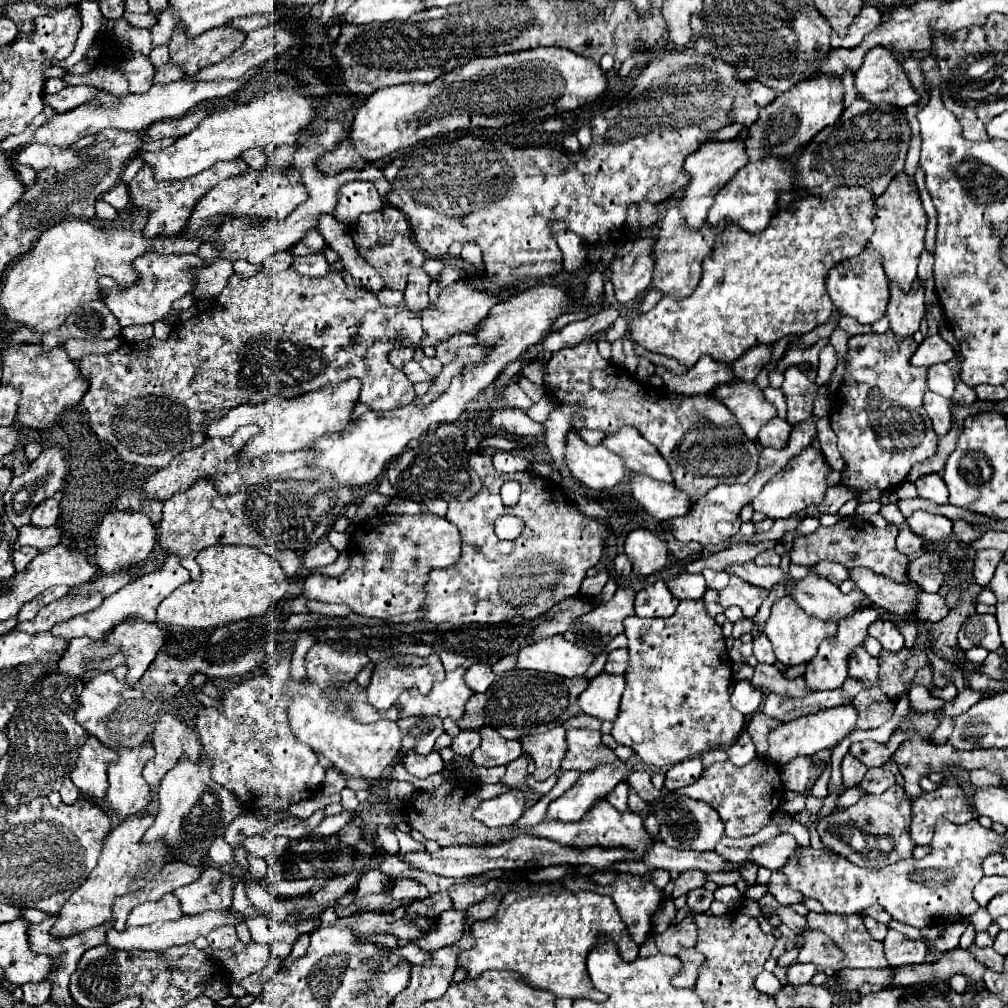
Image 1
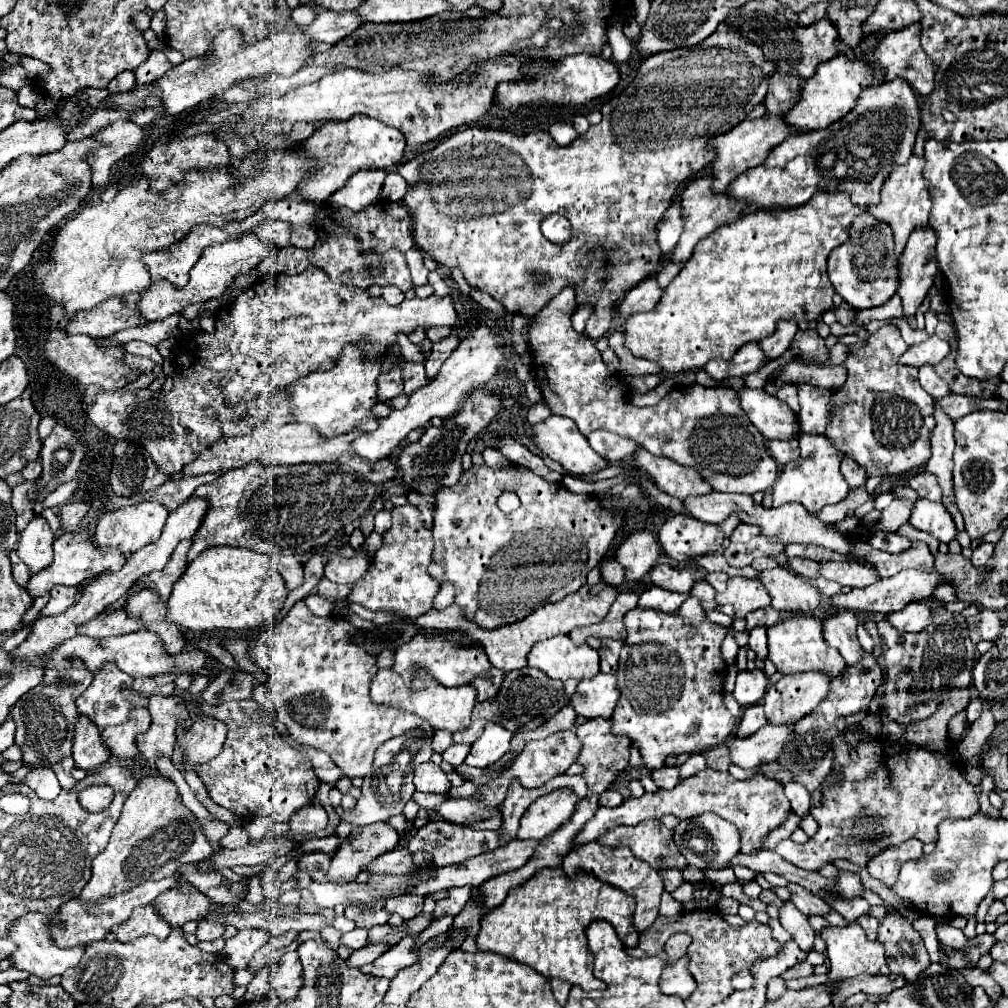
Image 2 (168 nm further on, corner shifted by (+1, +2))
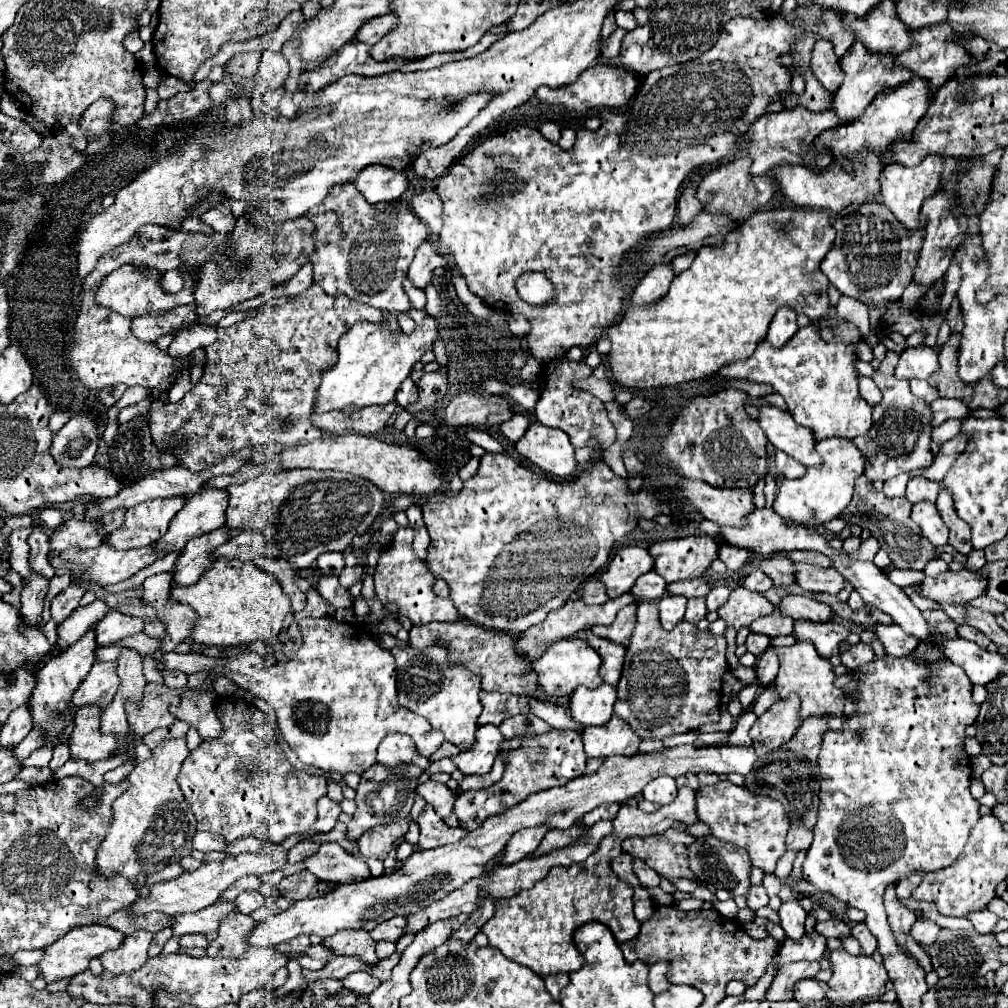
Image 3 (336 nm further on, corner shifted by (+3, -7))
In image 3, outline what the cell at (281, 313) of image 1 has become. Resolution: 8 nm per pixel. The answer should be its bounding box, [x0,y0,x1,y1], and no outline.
[148,284,382,472]

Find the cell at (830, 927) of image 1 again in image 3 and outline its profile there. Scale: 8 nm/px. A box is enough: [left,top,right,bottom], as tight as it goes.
[826,950,888,1006]

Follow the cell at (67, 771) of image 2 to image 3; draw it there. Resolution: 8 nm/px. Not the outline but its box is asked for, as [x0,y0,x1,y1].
[50,742,70,770]

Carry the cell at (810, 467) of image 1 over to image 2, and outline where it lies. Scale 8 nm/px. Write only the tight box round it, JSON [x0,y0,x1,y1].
[772,433,850,513]

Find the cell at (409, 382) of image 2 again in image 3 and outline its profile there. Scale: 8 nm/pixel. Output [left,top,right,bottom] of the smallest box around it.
[396,378,418,408]

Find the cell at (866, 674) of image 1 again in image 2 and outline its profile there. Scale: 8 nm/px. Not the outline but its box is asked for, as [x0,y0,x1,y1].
[824,611,864,665]

